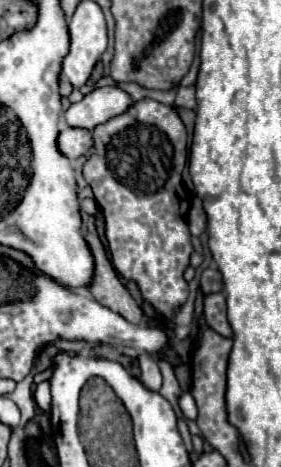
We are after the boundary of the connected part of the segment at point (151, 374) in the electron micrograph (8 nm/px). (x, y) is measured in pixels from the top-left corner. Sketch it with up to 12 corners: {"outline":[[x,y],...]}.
{"outline":[[151,354],[139,356],[141,384],[161,390],[161,370]]}

